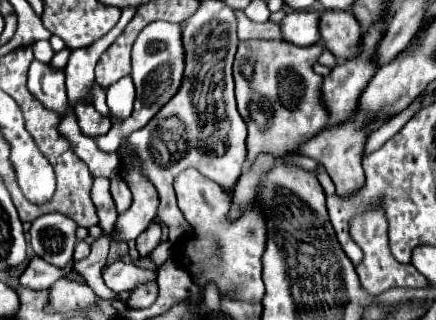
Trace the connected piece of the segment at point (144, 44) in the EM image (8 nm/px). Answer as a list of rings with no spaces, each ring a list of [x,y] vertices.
[[[154,21],[146,25],[144,31],[140,31],[132,47],[132,79],[136,85],[134,111],[128,119],[114,123],[106,135],[96,137],[96,143],[102,151],[114,153],[124,137],[128,137],[136,129],[142,129],[178,93],[184,77],[184,57],[186,57],[186,51],[182,45],[180,25],[174,25],[168,21]]]

